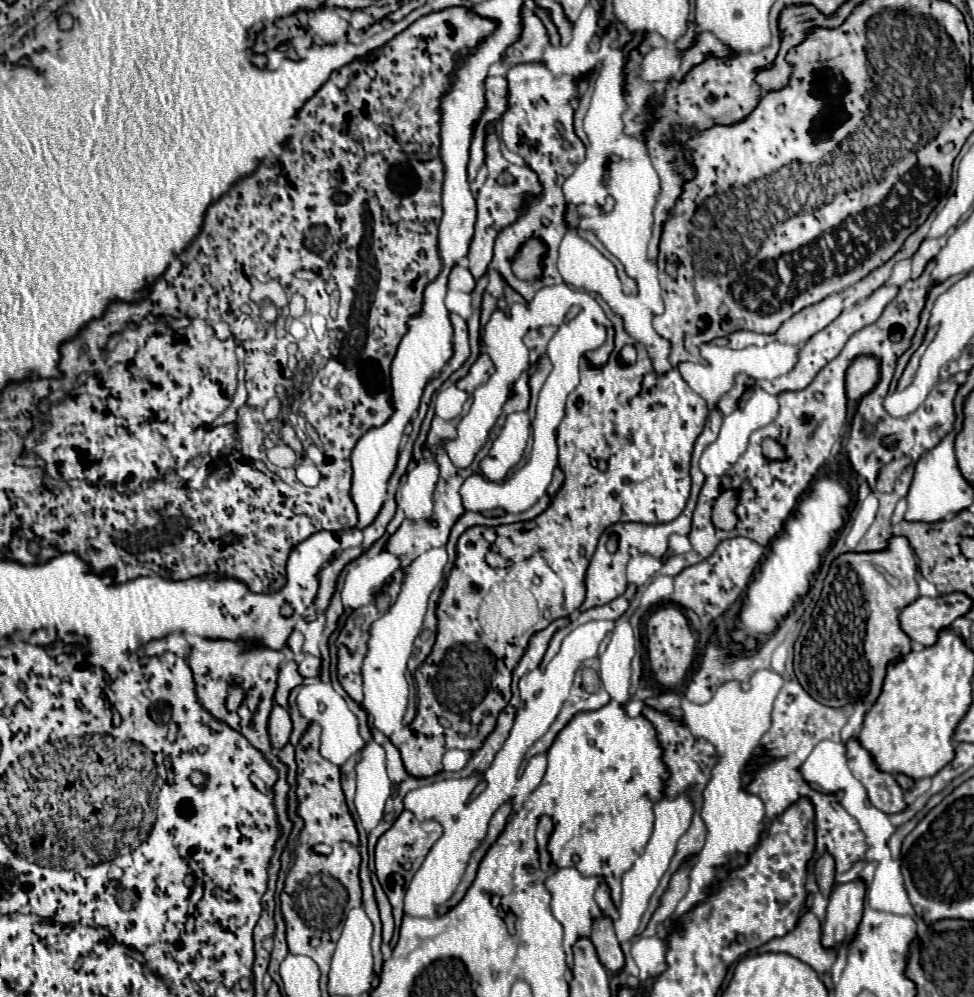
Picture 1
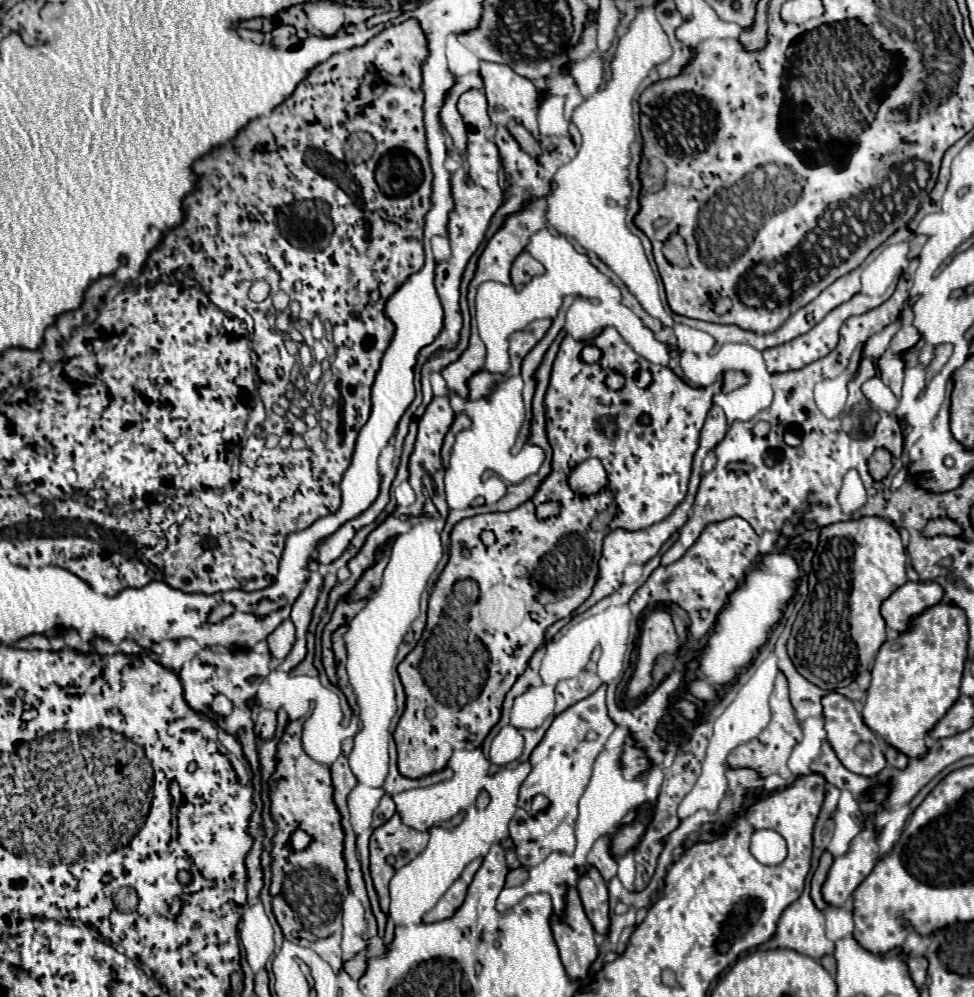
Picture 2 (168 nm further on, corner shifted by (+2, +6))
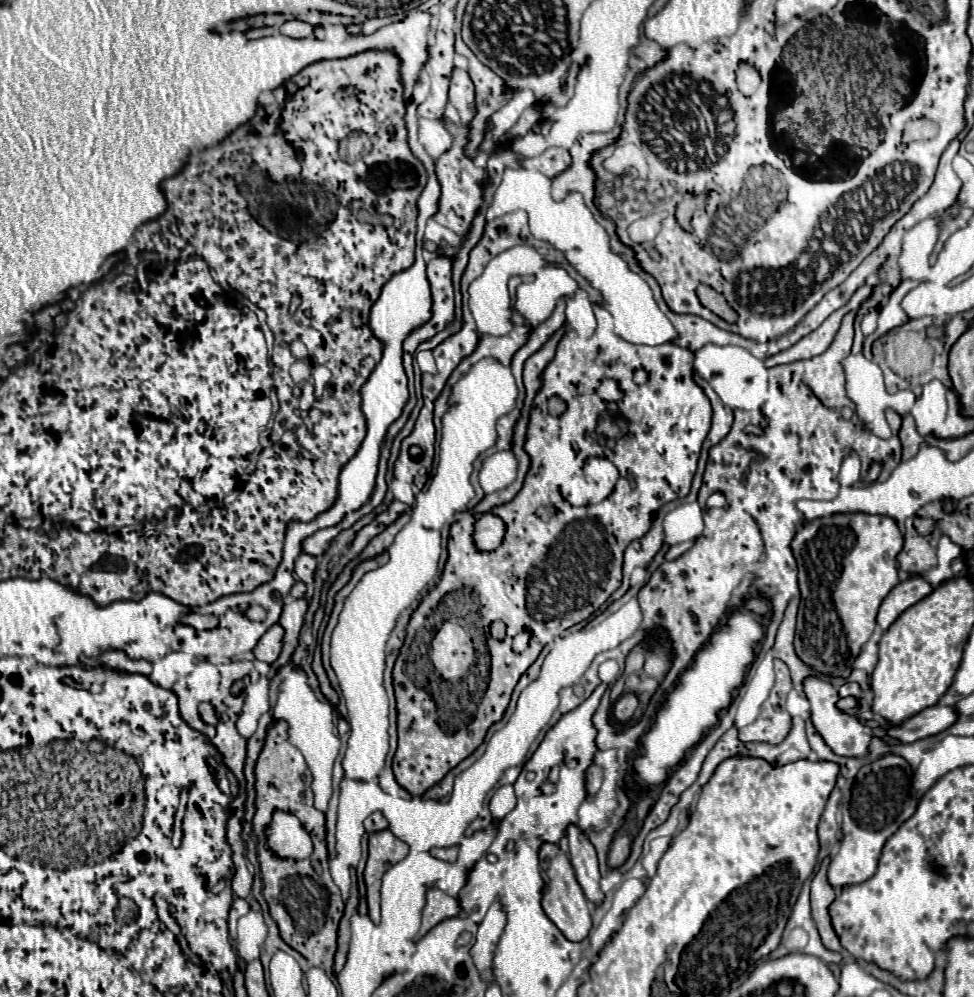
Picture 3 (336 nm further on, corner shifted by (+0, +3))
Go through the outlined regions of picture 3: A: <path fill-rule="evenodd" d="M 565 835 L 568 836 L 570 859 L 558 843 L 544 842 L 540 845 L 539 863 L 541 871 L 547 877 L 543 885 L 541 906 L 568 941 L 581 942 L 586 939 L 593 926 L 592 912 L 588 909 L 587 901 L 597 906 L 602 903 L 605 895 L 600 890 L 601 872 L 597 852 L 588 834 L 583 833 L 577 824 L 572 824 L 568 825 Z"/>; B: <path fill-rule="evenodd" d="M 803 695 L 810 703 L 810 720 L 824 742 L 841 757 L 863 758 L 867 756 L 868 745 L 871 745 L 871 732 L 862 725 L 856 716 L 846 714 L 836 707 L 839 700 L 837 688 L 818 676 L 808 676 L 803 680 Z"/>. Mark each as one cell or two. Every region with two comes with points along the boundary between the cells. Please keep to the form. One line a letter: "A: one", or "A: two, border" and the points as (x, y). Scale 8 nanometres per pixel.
A: two, border (569, 859), (577, 883), (587, 900)
B: one

